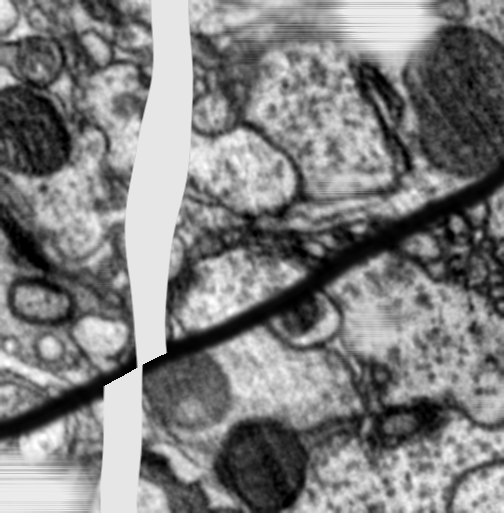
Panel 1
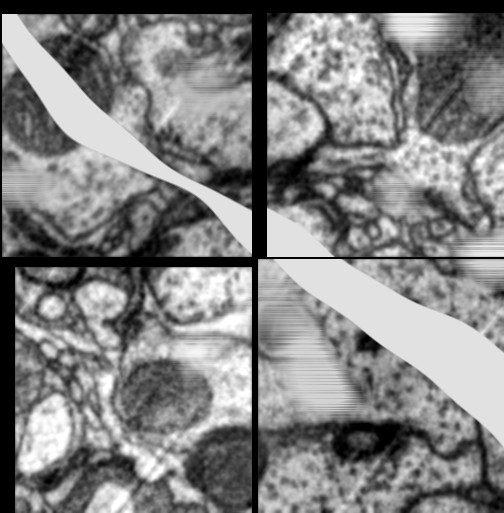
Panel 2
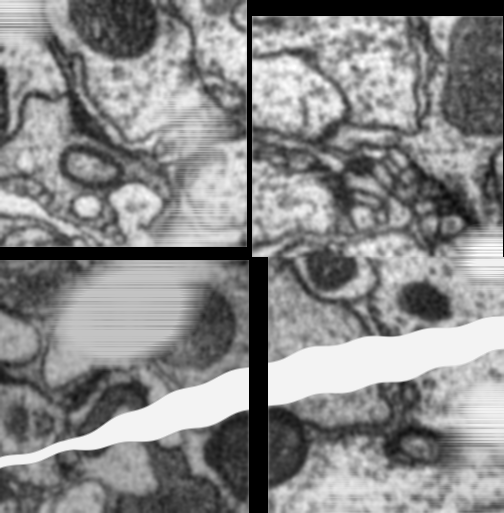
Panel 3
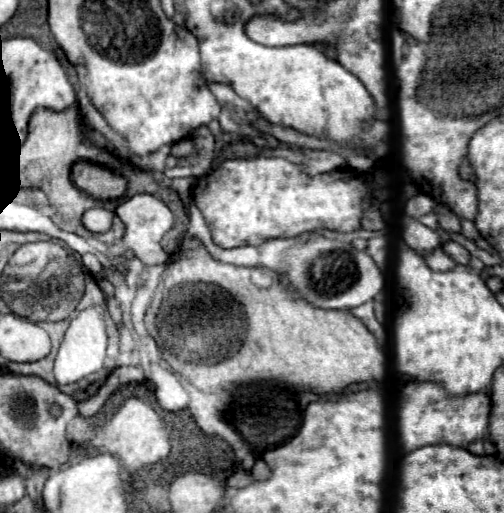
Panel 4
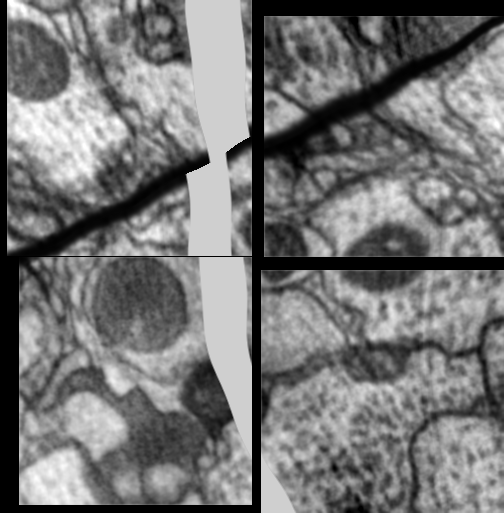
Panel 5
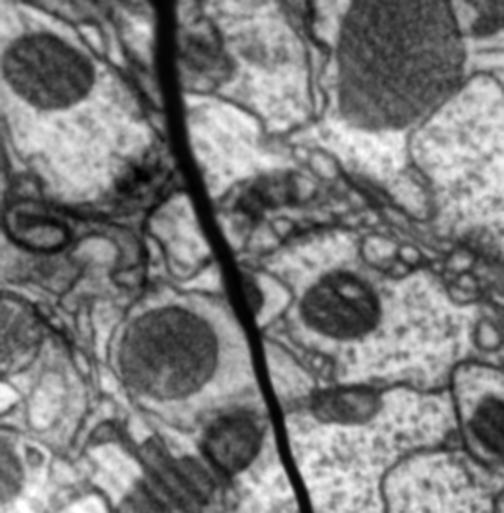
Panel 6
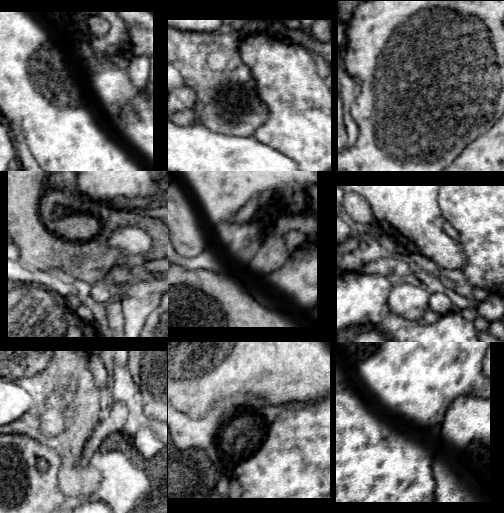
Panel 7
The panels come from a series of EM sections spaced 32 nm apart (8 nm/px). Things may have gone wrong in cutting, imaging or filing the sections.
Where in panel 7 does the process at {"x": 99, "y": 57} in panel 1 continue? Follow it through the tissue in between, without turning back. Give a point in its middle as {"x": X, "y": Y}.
{"x": 98, "y": 25}

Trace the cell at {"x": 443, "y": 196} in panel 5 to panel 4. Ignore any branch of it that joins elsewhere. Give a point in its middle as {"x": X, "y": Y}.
{"x": 419, "y": 238}

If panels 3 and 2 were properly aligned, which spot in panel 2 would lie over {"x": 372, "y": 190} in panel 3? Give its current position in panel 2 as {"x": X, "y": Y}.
{"x": 363, "y": 209}

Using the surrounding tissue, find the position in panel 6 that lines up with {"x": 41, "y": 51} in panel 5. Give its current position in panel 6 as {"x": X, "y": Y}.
{"x": 62, "y": 60}

